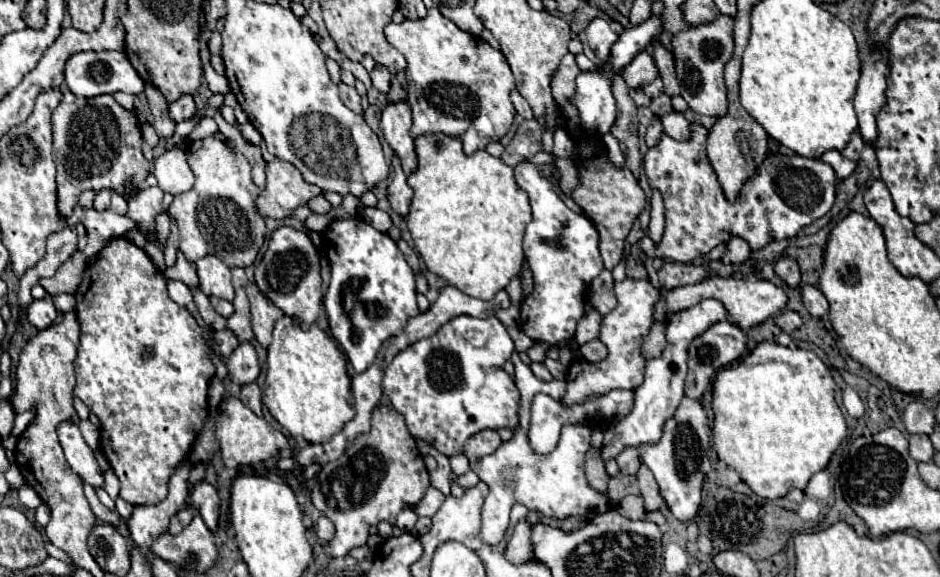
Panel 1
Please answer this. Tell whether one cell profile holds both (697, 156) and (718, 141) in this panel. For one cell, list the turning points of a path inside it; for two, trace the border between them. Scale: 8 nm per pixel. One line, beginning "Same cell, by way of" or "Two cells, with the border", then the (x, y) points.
Two cells, with the border (709, 129), (706, 141), (708, 161), (711, 161), (712, 169), (715, 169), (716, 177), (719, 177), (719, 182), (723, 187), (725, 196), (731, 200)

